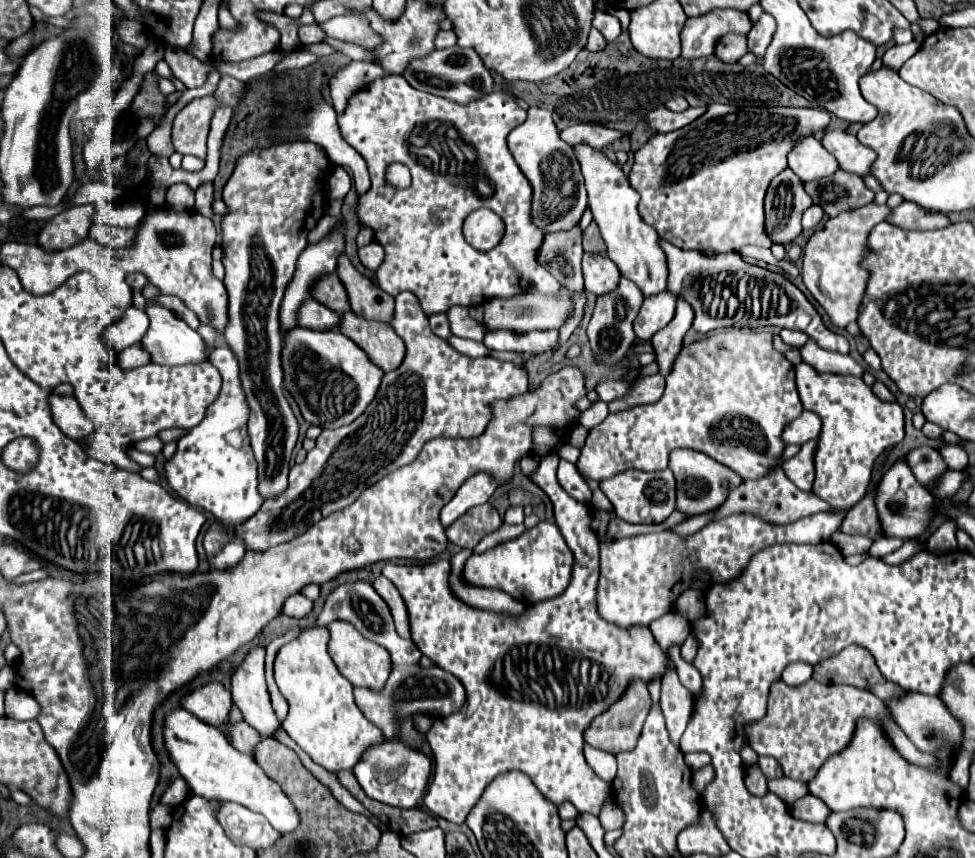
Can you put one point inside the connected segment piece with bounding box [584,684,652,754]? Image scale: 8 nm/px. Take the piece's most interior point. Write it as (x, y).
(617, 730)

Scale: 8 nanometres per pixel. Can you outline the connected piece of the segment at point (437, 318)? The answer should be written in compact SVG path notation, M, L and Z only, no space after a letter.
M434 314L428 318L430 320L430 326L432 326L432 332L440 338L450 338L452 332L450 332L450 324L448 324L448 316L446 314Z

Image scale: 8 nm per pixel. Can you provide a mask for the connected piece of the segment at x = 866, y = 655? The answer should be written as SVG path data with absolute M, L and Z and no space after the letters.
M856 644L844 648L838 656L818 662L812 678L822 684L850 684L856 688L866 688L886 702L906 694L906 690L890 684L890 680L886 680L874 664L870 652L866 652L866 648L858 648Z

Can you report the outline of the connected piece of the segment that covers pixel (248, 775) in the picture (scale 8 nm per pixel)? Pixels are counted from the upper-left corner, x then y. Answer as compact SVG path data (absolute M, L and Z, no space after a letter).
M174 710L166 718L164 740L170 758L196 796L202 796L206 800L238 802L252 812L260 812L280 834L290 834L302 824L298 810L282 792L280 784L270 780L252 756L238 752L230 742L226 742L220 728L198 720L186 710Z

